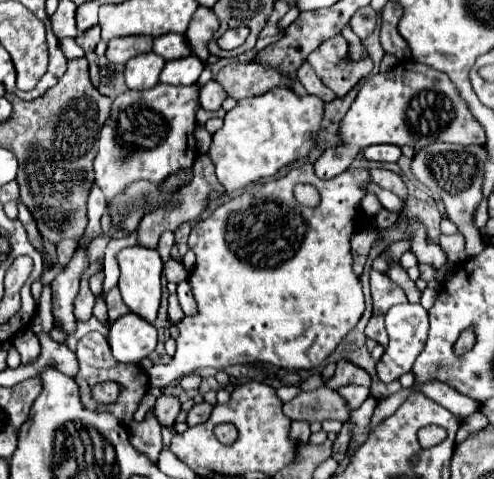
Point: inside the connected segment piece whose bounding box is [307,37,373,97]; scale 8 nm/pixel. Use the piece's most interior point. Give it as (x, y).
(331, 60)

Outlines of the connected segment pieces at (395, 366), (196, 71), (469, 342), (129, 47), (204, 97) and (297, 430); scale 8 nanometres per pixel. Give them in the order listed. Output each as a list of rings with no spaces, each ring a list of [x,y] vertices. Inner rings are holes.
[[[403,303],[403,305],[395,305],[387,311],[385,325],[387,325],[387,333],[389,333],[389,345],[383,353],[383,357],[377,361],[377,377],[383,383],[391,383],[391,381],[399,379],[403,373],[409,373],[417,355],[423,351],[423,347],[427,343],[429,319],[427,319],[427,311],[419,303]]]
[[[195,55],[167,61],[163,71],[161,71],[161,83],[169,85],[193,85],[197,83],[201,71],[203,71],[203,61],[199,61]]]
[[[469,327],[459,335],[459,339],[455,343],[455,353],[461,355],[461,353],[469,351],[473,345],[475,345],[475,331],[473,331],[473,327]]]
[[[133,35],[133,37],[119,37],[111,39],[107,47],[107,59],[111,63],[127,63],[131,57],[149,53],[153,47],[153,37],[151,35]]]
[[[213,79],[201,87],[201,107],[207,111],[219,111],[225,97],[227,97],[225,89]]]
[[[293,421],[291,423],[291,429],[289,429],[289,439],[297,445],[301,443],[307,443],[311,431],[309,431],[309,425],[307,423],[301,423],[301,421]]]

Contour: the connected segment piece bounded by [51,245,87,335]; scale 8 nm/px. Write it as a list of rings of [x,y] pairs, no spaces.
[[[79,245],[79,251],[71,259],[71,263],[51,283],[53,287],[53,325],[61,329],[65,335],[71,335],[77,331],[77,319],[73,315],[73,301],[79,291],[79,277],[87,265],[85,249],[87,247]]]

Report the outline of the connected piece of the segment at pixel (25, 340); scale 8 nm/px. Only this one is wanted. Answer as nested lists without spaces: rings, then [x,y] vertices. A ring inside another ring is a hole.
[[[25,329],[19,335],[15,335],[13,347],[19,351],[23,365],[33,363],[39,357],[39,351],[41,351],[41,343],[39,343],[37,335],[31,329]]]

